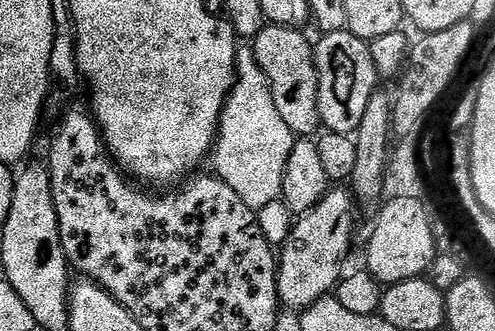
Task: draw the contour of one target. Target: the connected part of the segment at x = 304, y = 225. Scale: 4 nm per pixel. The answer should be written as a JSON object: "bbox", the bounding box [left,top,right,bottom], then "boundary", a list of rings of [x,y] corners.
{"bbox":[276,190,358,309],"boundary":[[[330,190],[309,212],[303,213],[293,223],[288,241],[279,249],[276,273],[278,294],[285,309],[309,308],[340,283],[340,267],[352,248],[352,235],[356,232],[356,207],[358,204],[351,191]]]}

